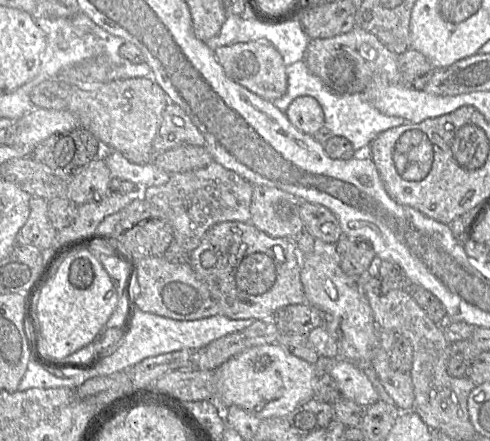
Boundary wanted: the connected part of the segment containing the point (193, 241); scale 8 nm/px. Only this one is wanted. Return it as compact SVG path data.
M213 161L204 168L170 174L167 183L144 188L142 197L163 212L172 226L174 241L191 253L213 225L227 221L250 222L253 188L238 174Z

